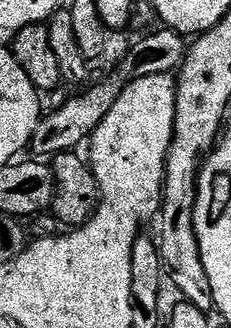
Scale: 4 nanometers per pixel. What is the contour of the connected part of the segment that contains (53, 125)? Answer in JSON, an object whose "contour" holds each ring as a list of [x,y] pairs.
{"contour":[[[166,27],[159,29],[159,31],[141,38],[107,77],[91,86],[87,91],[69,98],[51,113],[46,112],[42,116],[29,146],[30,150],[37,154],[34,156],[52,157],[59,152],[76,150],[79,144],[83,142],[83,145],[92,136],[94,129],[102,123],[103,117],[111,111],[115,101],[122,95],[123,89],[129,83],[145,76],[172,74],[180,68],[187,50],[184,36]]]}

